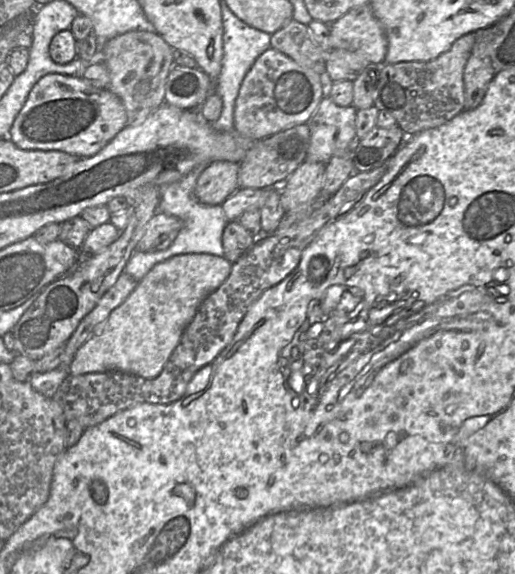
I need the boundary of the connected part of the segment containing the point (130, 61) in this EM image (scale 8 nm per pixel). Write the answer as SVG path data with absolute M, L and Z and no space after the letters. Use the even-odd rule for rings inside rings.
M133 30L133 31L128 31L126 33L117 35L107 40L103 45L103 47L101 48L101 51L98 51L98 41L97 41L97 53L95 54L95 60L93 60L92 62L101 62L107 68L109 73L109 78L110 78L108 89L111 92L113 92L115 95L117 95L121 100L126 110L128 126L138 125L142 123L153 111L155 111L158 107L164 104L164 92L165 92L166 79L168 77L170 69L175 64L173 61L172 52L173 52L173 48L171 48L159 34L157 34L156 32L149 32L149 31L143 31L143 30Z

